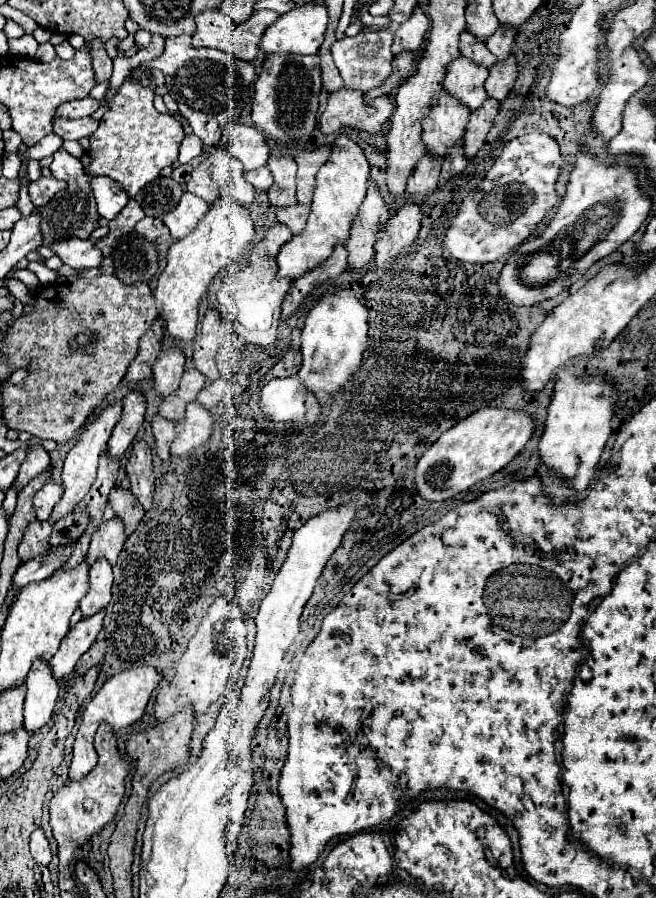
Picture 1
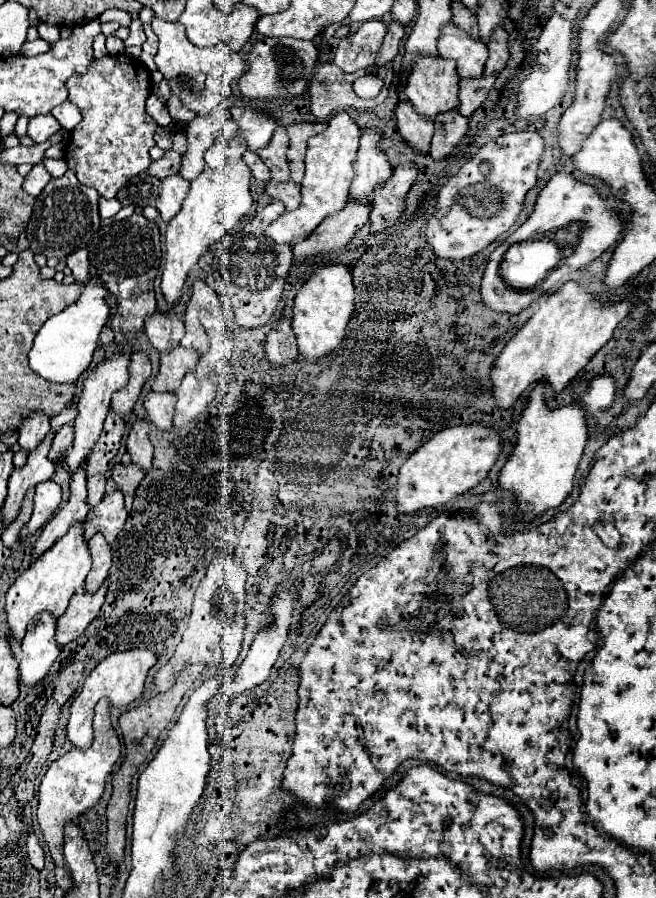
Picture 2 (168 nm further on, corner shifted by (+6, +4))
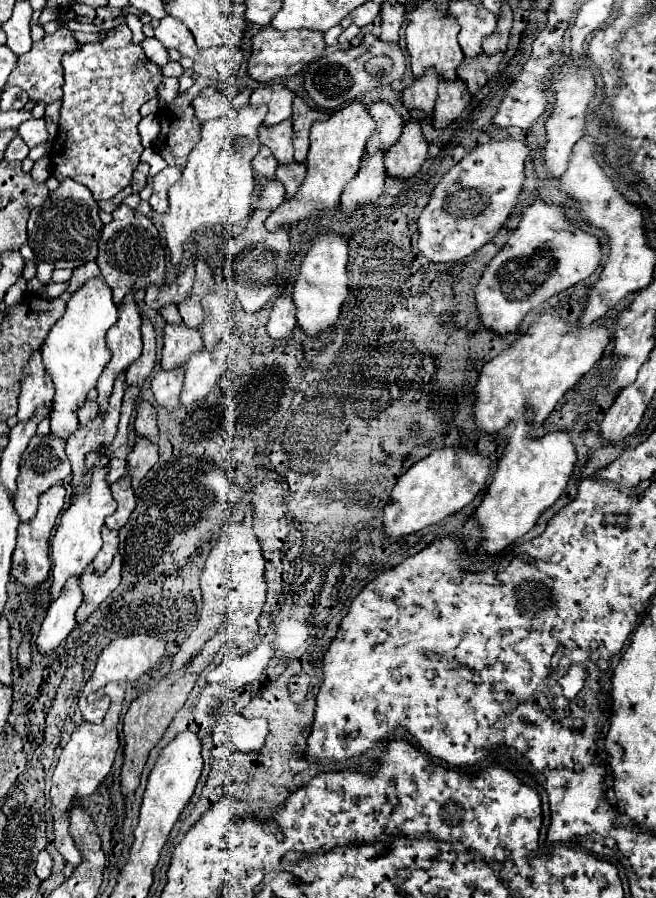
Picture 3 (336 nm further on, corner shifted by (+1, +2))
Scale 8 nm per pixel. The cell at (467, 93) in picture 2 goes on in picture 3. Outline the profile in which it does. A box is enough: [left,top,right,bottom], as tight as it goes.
[457,54,503,92]

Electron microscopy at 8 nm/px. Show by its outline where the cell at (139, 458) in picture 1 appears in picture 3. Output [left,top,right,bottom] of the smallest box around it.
[135,400,157,438]

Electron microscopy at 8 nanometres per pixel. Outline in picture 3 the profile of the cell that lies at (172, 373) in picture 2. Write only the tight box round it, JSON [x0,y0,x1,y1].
[161,324,203,368]

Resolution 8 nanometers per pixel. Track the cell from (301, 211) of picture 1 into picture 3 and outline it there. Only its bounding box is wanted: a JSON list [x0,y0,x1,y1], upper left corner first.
[275,162,305,196]

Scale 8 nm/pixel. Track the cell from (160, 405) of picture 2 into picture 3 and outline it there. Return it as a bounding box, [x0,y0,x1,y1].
[153,368,183,408]

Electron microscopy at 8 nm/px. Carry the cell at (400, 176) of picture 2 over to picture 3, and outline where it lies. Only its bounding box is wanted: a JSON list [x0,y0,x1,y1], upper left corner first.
[385,120,427,178]

